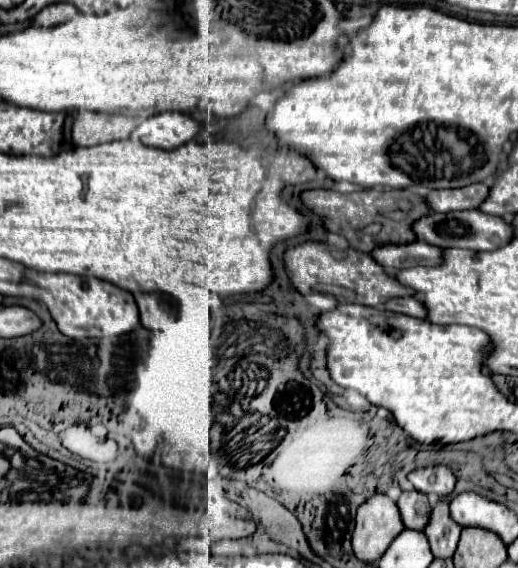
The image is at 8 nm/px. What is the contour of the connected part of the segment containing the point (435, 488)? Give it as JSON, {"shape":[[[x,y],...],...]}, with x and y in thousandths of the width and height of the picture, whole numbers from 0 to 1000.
{"shape":[[[842,819],[842,822],[822,822],[822,826],[803,826],[788,836],[788,847],[799,854],[799,861],[830,871],[869,871],[876,864],[880,843],[873,836],[873,829],[857,819]]]}

